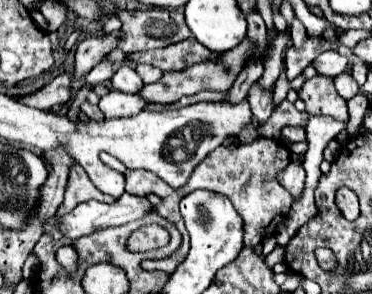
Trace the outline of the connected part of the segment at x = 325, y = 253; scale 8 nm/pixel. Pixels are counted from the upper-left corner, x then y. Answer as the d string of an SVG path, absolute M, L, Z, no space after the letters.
M316 248L314 254L316 254L316 260L318 260L318 264L322 268L326 268L326 270L334 270L336 268L336 258L328 248Z

